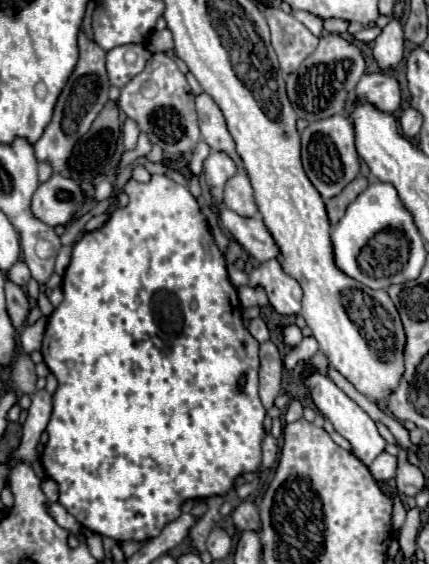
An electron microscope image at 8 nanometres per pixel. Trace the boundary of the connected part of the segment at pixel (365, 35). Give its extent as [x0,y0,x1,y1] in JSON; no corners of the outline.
[353,26,382,43]

